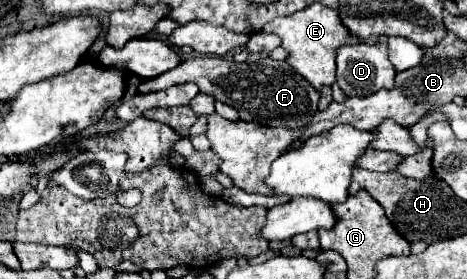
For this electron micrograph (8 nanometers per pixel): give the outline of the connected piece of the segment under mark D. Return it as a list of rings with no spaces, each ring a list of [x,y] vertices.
[[[378,37],[378,41],[374,45],[366,45],[366,43],[356,43],[356,45],[346,45],[342,49],[338,49],[336,53],[336,65],[338,65],[338,73],[336,73],[336,83],[340,85],[340,89],[346,95],[370,95],[376,93],[378,89],[392,89],[394,87],[394,75],[396,69],[392,67],[392,63],[388,61],[388,53],[386,53],[386,37]]]

